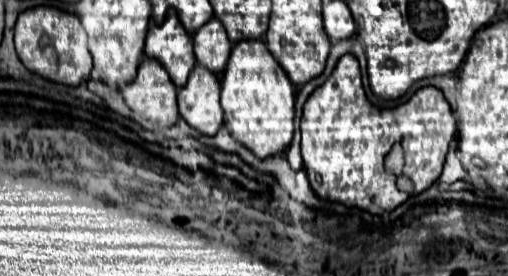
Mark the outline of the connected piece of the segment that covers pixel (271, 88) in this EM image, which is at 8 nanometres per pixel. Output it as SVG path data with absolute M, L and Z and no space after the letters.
M242 40L232 48L222 78L224 126L258 158L284 152L294 134L294 86L262 40Z

